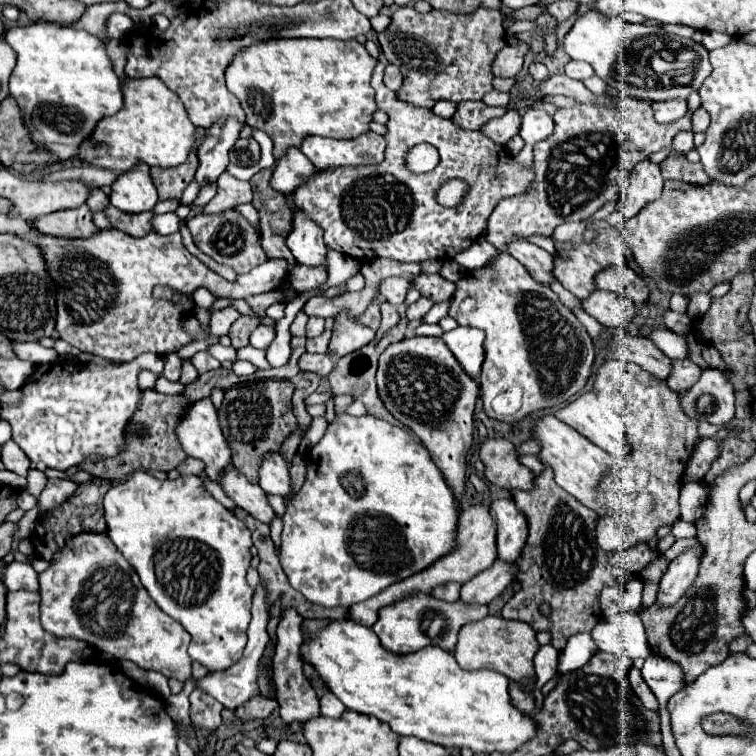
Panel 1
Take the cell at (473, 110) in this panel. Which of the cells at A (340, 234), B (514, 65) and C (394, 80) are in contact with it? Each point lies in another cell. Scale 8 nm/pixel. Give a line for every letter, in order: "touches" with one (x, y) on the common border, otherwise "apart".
A: touches (463, 126)
B: apart
C: apart

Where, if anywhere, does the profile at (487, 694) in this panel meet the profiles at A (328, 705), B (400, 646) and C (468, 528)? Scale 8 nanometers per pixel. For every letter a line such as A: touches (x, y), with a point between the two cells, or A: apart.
A: touches (337, 698)
B: touches (409, 652)
C: touches (359, 622)

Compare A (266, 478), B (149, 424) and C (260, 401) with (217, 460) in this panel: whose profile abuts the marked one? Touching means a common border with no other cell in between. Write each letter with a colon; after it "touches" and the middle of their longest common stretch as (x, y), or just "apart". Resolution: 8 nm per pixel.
A: apart
B: touches (176, 431)
C: touches (224, 436)

